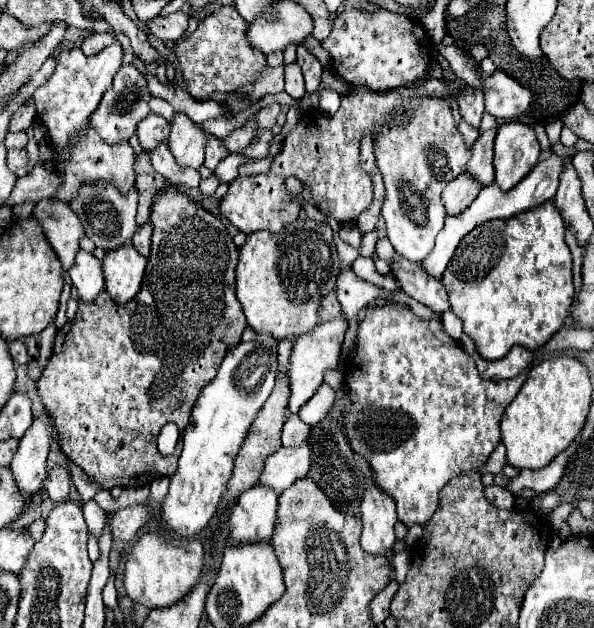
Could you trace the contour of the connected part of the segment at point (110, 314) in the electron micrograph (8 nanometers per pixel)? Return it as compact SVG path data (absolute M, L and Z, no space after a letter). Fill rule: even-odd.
M165 188L157 194L151 224L151 256L141 292L123 306L115 304L107 292L101 292L93 304L79 302L77 316L57 332L53 354L37 382L43 408L55 424L61 450L103 490L139 486L161 476L173 476L181 442L175 454L161 456L157 450L159 430L167 422L175 422L181 432L185 430L201 388L215 378L227 350L241 342L241 334L247 328L235 296L237 246L225 224L175 188ZM181 396L185 396L183 404L179 404Z

